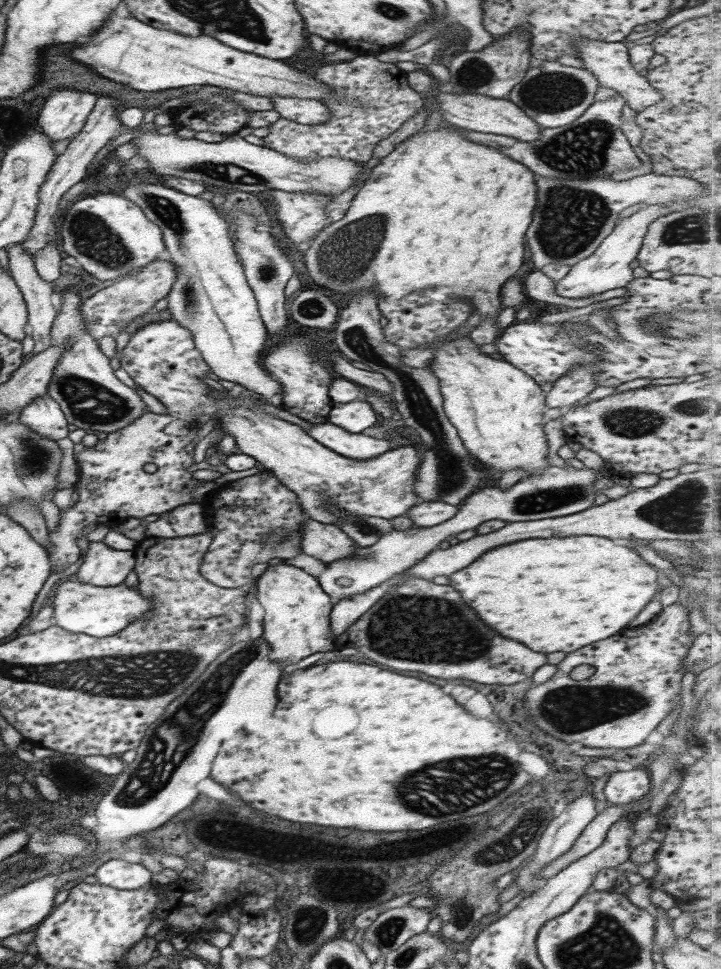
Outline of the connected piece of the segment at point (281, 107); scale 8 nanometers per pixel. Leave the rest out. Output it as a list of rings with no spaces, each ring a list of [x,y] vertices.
[[[271,97],[272,108],[281,117],[303,124],[317,126],[328,117],[328,108],[315,99],[298,99],[297,97]]]

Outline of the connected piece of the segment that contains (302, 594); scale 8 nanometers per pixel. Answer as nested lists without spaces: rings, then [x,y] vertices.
[[[277,561],[270,563],[255,580],[257,603],[263,608],[262,637],[271,647],[270,659],[283,666],[313,654],[331,650],[337,638],[329,636],[329,613],[333,601],[325,594],[318,579],[301,568]]]

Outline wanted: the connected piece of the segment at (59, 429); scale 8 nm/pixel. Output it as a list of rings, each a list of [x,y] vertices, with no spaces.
[[[47,394],[33,399],[19,411],[18,422],[36,432],[39,436],[59,440],[67,436],[67,424],[57,402]]]

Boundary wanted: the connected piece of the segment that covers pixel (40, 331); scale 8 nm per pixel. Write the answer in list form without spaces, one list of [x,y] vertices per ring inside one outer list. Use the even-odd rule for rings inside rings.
[[[15,243],[6,249],[7,253],[7,268],[10,272],[10,277],[21,291],[23,300],[26,304],[26,321],[29,335],[33,340],[33,350],[29,356],[35,356],[43,352],[43,350],[51,347],[51,326],[56,315],[53,306],[51,305],[51,291],[56,286],[49,282],[45,282],[34,269],[34,262],[30,254],[21,246],[21,243]]]

